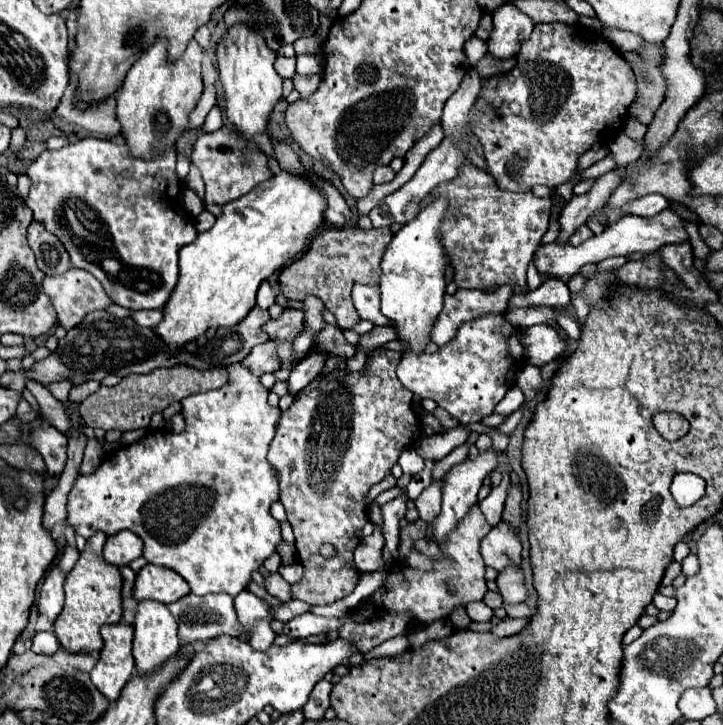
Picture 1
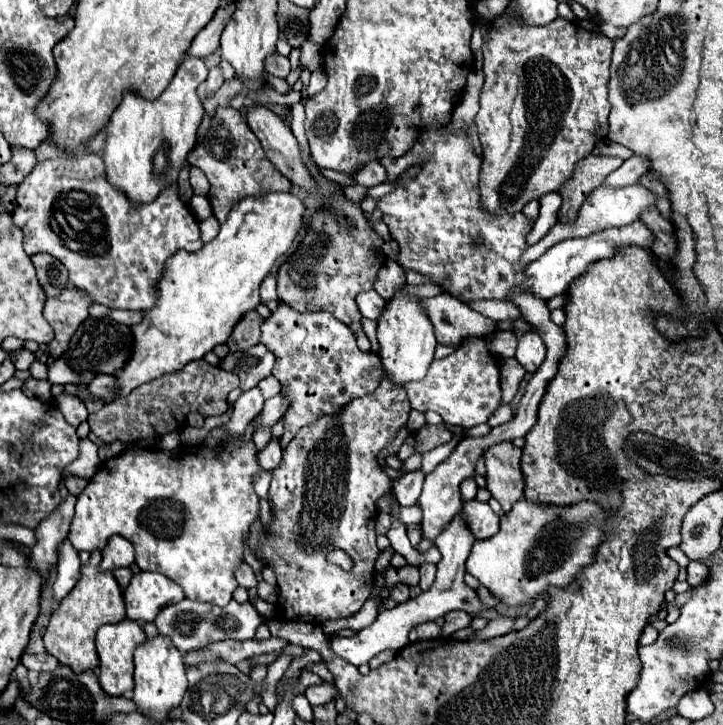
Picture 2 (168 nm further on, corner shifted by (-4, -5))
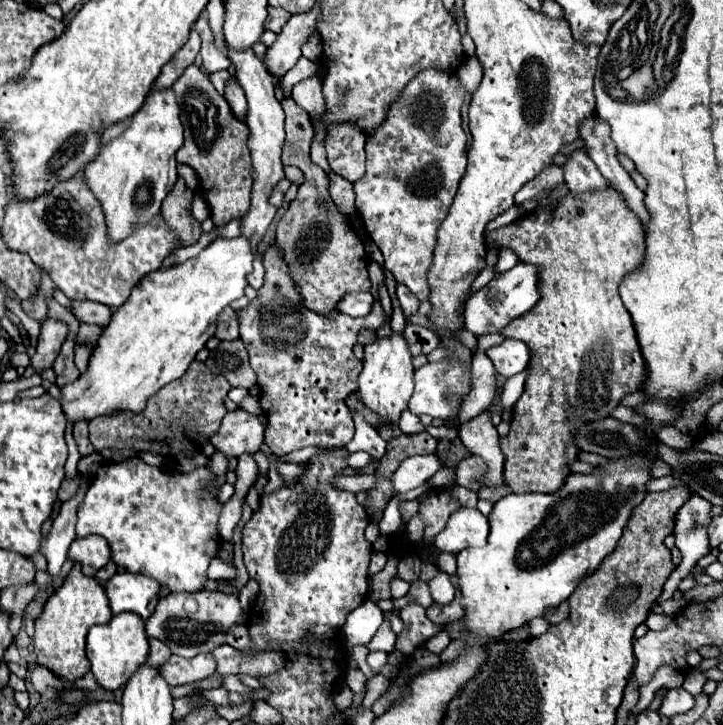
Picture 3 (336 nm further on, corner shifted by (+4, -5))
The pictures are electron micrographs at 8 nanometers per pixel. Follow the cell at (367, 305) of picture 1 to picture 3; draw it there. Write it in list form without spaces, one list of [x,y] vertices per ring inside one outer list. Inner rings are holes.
[[[348,293],[340,303],[336,305],[340,313],[346,313],[350,317],[364,317],[370,313],[374,297],[370,293]]]

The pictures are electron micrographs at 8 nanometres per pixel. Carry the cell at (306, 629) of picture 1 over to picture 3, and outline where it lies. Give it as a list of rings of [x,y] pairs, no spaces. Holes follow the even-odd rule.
[[[202,653],[192,659],[170,655],[170,659],[160,667],[160,673],[164,675],[164,679],[168,679],[170,685],[200,681],[210,677],[214,671],[216,671],[216,661],[210,653]]]

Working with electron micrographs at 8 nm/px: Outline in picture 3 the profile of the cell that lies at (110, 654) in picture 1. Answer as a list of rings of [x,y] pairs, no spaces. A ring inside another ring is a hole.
[[[132,613],[114,615],[106,625],[94,625],[88,631],[86,655],[90,659],[92,673],[98,681],[98,685],[108,691],[120,689],[128,681],[128,675],[132,675],[132,671],[136,671],[136,667],[146,663],[148,651],[150,651],[150,645],[148,645],[144,621],[140,619],[140,615],[132,615]]]

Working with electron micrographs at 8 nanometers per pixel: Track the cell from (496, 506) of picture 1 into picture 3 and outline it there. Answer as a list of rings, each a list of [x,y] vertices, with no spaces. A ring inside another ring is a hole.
[[[462,507],[452,513],[444,531],[436,535],[436,547],[448,553],[460,553],[468,547],[484,547],[488,537],[488,519],[478,509]]]

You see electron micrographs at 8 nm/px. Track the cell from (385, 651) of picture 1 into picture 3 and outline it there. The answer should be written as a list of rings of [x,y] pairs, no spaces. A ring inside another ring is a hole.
[[[384,651],[368,653],[368,665],[374,669],[374,673],[378,673],[380,667],[384,667],[384,663],[388,663],[388,653],[384,653]]]

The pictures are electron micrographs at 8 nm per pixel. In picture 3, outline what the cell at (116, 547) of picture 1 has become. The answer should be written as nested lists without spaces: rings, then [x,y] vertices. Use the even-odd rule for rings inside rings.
[[[90,535],[84,539],[74,539],[72,547],[68,549],[68,559],[82,565],[84,575],[94,575],[98,569],[102,569],[110,561],[110,547],[106,539],[100,539],[98,535]]]

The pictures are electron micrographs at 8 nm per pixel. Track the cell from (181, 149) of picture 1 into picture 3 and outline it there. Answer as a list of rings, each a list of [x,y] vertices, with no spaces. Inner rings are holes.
[[[178,179],[170,195],[162,203],[164,221],[174,227],[176,239],[180,239],[182,247],[194,245],[202,233],[200,221],[192,217],[192,191],[186,187],[184,179]]]

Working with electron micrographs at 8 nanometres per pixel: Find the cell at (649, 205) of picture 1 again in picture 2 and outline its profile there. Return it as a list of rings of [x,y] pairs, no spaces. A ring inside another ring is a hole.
[[[632,185],[632,187],[620,187],[620,189],[598,187],[598,189],[594,189],[594,191],[586,197],[584,205],[582,205],[580,211],[578,211],[578,213],[580,213],[580,215],[578,215],[578,221],[576,221],[574,225],[556,223],[544,239],[540,239],[538,243],[534,243],[532,247],[528,247],[528,251],[524,251],[522,261],[524,261],[524,263],[530,263],[530,261],[538,259],[548,247],[552,247],[554,243],[560,243],[560,241],[564,241],[564,239],[570,239],[570,237],[584,237],[584,235],[592,235],[592,233],[596,233],[596,231],[604,231],[604,229],[608,229],[608,227],[624,227],[624,225],[628,225],[628,223],[634,223],[634,221],[640,219],[640,215],[642,215],[644,211],[648,211],[648,209],[652,209],[652,207],[656,207],[656,195],[654,195],[650,189],[646,189],[644,185]]]

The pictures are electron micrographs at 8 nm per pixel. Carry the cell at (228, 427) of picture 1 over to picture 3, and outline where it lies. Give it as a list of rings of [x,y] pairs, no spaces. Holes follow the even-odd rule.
[[[128,459],[122,463],[106,463],[102,465],[88,489],[84,503],[78,509],[76,533],[78,537],[86,535],[102,535],[112,551],[112,561],[116,565],[126,567],[130,573],[142,573],[156,579],[160,585],[166,585],[172,593],[178,591],[202,591],[202,585],[208,581],[206,569],[210,561],[216,557],[220,547],[220,535],[216,529],[218,515],[222,511],[222,503],[216,501],[216,487],[212,481],[216,475],[210,469],[194,469],[192,473],[176,473],[164,471],[160,467],[152,467],[140,459]]]

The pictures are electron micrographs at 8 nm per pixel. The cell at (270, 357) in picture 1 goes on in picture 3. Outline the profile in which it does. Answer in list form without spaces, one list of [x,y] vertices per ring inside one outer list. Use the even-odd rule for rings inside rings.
[[[240,339],[222,341],[214,351],[210,351],[206,365],[212,373],[224,375],[232,387],[250,389],[256,385],[256,373],[248,363],[248,353]]]

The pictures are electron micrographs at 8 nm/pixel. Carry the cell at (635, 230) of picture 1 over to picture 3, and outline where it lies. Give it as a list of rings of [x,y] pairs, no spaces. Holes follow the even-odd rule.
[[[518,263],[514,269],[502,275],[494,275],[488,285],[484,285],[476,295],[470,295],[464,309],[464,329],[468,329],[472,335],[480,337],[486,333],[496,333],[502,327],[506,327],[512,319],[524,315],[524,311],[530,311],[536,301],[540,299],[538,291],[538,267]]]

